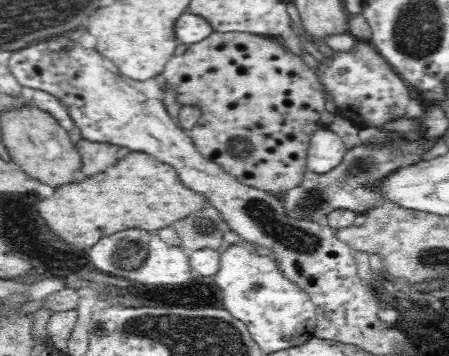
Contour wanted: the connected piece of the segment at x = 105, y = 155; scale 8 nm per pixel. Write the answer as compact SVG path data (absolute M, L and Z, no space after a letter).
M82 139L76 146L82 156L82 172L86 176L104 172L116 162L118 148L112 144L98 144L98 142L86 142Z

